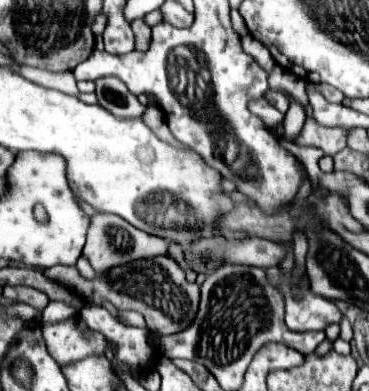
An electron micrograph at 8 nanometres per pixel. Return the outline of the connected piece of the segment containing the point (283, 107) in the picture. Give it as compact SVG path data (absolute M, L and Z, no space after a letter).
M270 90L270 92L266 94L266 100L268 100L274 108L278 108L282 114L286 114L286 110L288 110L288 98L286 98L284 94Z

